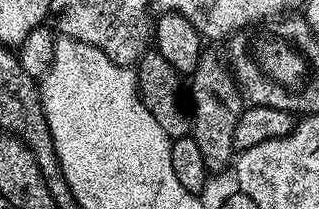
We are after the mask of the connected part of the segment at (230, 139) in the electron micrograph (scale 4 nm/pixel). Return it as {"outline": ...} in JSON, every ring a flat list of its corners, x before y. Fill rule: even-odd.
{"outline":[[210,49,203,50,200,61,196,65,194,74,189,76,190,95,188,91,188,99,194,102,194,111,192,107,192,138,196,141,196,145,200,145,200,153,204,156,204,165,207,172,222,171,231,166,232,160,235,158,234,134,236,133,236,125,240,121,244,110,244,96,234,79,234,72,230,70,227,60,222,59,216,52]]}

